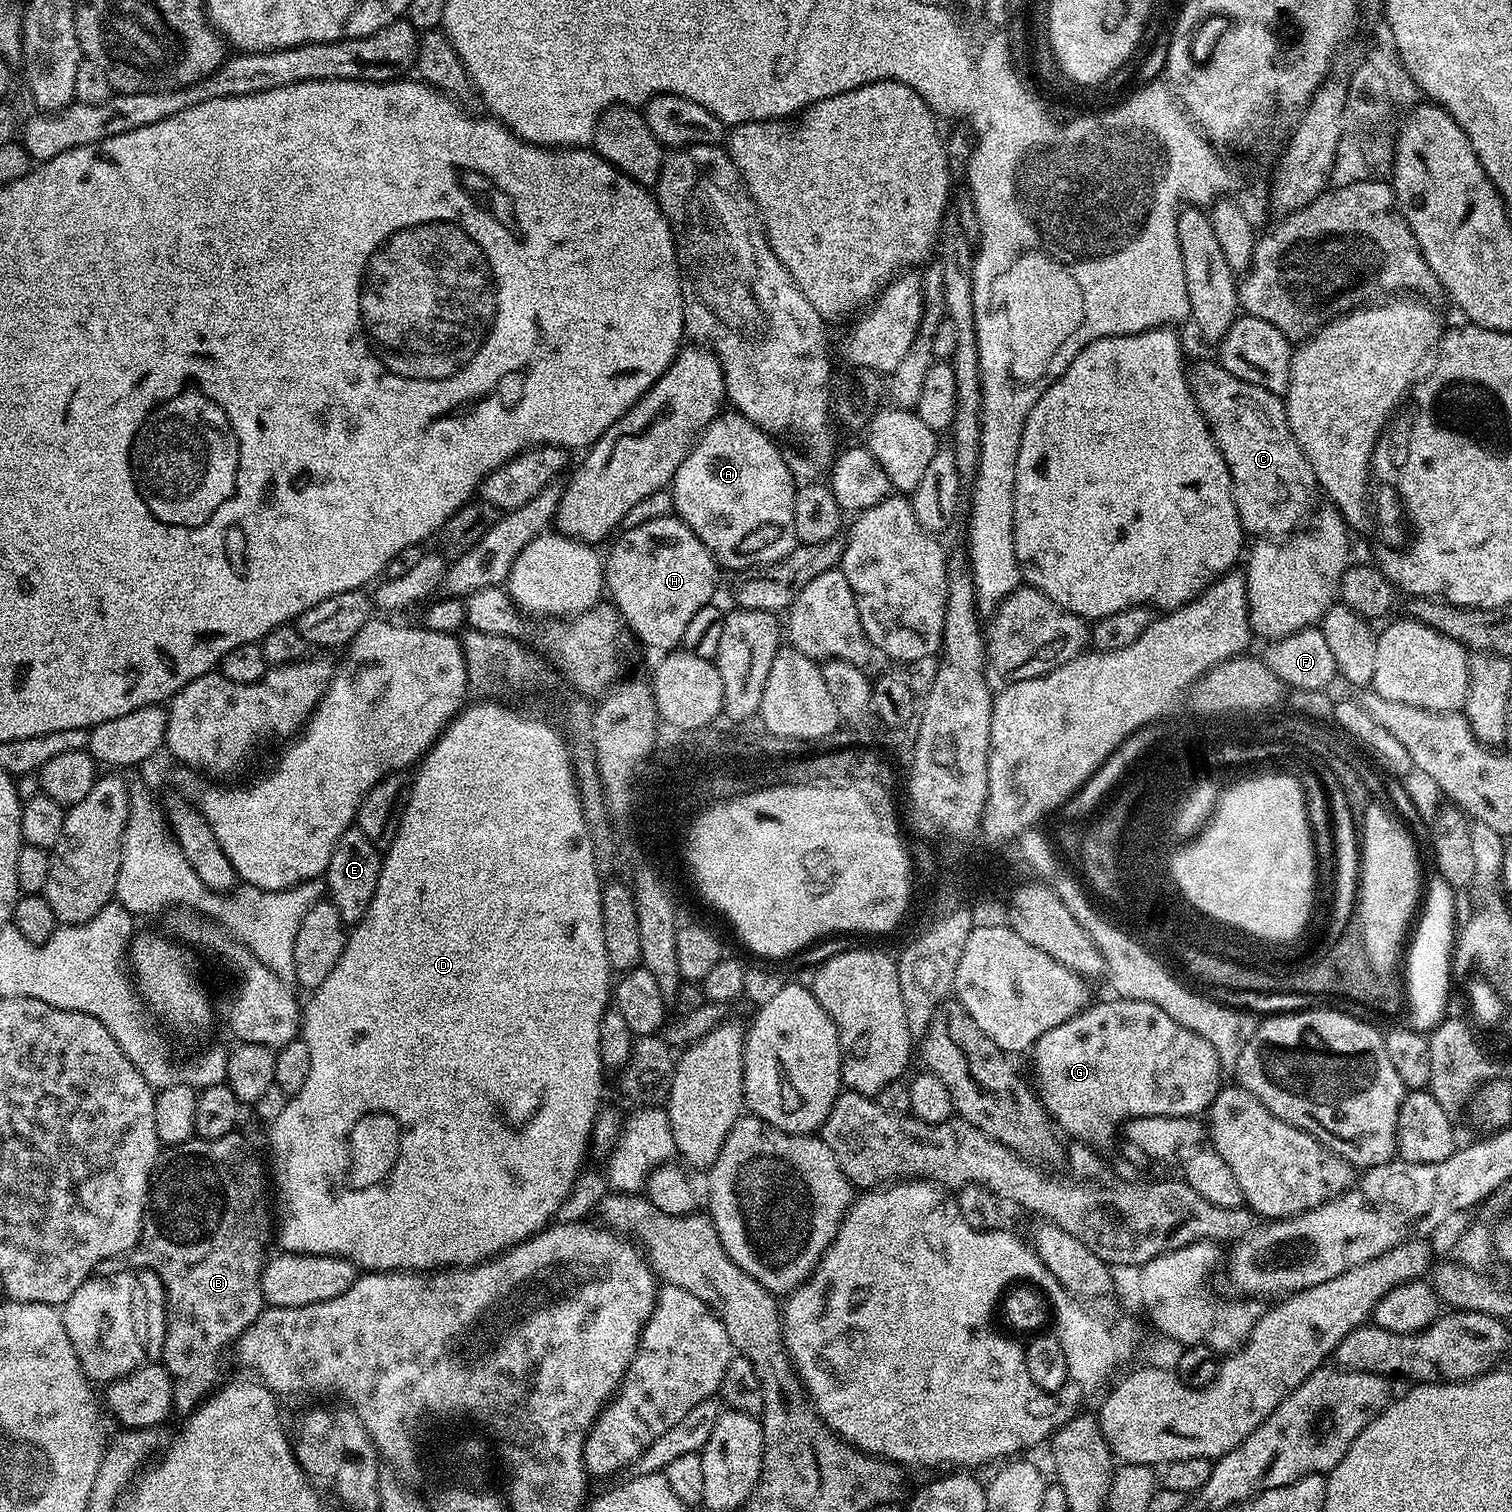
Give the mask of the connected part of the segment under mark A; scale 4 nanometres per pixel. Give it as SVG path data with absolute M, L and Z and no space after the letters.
M725 411L705 426L672 479L670 491L675 515L698 534L725 569L743 570L773 564L775 560L786 558L798 543L794 530L794 498L798 484L792 481L792 472L772 440L775 439L769 433L739 412Z

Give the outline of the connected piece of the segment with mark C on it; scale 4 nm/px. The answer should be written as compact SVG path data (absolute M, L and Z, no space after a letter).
M1215 359L1198 361L1192 372L1190 368L1188 385L1192 388L1196 405L1208 421L1208 429L1212 432L1222 458L1228 464L1232 475L1232 497L1245 533L1252 535L1253 532L1256 538L1287 538L1303 529L1317 507L1318 485L1310 462L1292 437L1285 401L1262 386L1234 378L1234 374L1230 374L1230 370L1223 368Z

